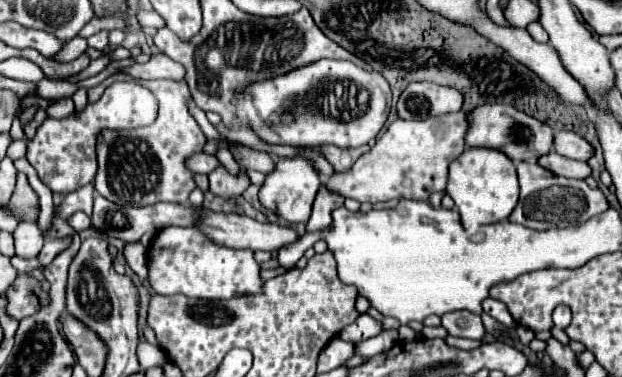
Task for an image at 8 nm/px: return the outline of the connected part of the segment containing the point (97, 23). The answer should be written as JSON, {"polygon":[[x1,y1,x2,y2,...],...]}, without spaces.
{"polygon":[[104,16,93,17,93,20,79,32,79,36,83,38,89,38,91,34,97,34,101,30,114,30,119,29,124,31,127,28,127,22,123,18,117,18,117,16]]}

